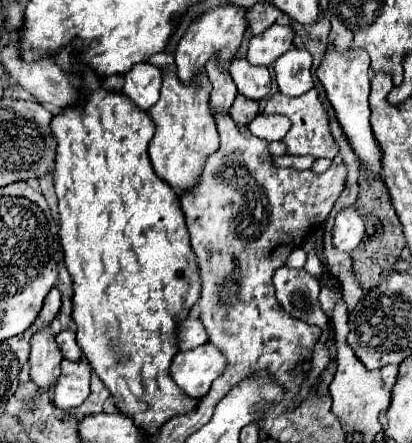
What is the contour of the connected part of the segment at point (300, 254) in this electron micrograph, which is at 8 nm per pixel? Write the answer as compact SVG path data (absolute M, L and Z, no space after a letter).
M296 248L296 250L288 256L286 266L288 266L288 268L302 268L304 262L306 262L306 252L304 252L302 248Z

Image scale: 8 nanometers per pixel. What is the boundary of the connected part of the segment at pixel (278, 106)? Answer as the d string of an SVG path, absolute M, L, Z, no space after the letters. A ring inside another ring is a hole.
M312 88L306 94L296 96L296 98L290 98L290 96L276 92L274 96L270 96L270 100L264 108L264 116L274 116L274 114L282 114L282 116L290 118L290 122L292 122L292 128L282 138L288 156L312 156L316 160L318 158L330 158L332 160L338 154L338 148L336 148L336 144L330 136L330 130L328 130L328 116L326 116L322 102L318 100L316 88Z

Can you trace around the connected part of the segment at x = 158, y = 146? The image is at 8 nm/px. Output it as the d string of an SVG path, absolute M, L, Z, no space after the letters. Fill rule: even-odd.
M164 72L160 100L148 112L156 124L156 134L148 146L154 172L164 182L168 182L168 186L176 194L184 194L200 186L208 156L220 148L216 122L208 110L210 88L212 86L208 82L206 72L198 74L190 86L180 84L174 72Z

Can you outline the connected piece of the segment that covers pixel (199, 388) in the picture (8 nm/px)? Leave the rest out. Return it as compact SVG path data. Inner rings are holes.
M210 342L178 352L170 364L172 380L188 394L190 398L200 398L208 392L210 384L222 374L226 358L220 356L220 350Z

